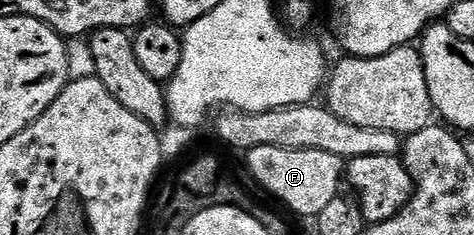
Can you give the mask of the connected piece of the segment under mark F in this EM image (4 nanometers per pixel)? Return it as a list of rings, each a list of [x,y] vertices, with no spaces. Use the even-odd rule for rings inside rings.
[[[257,146],[246,149],[247,168],[251,176],[272,196],[280,200],[291,212],[299,216],[311,216],[317,218],[333,198],[341,194],[339,187],[345,184],[345,162],[337,154],[325,154],[325,150],[285,150],[281,146]]]

